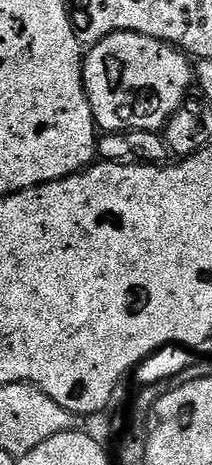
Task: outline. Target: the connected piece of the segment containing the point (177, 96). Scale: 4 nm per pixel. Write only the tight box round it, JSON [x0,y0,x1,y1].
[84,32,194,133]

